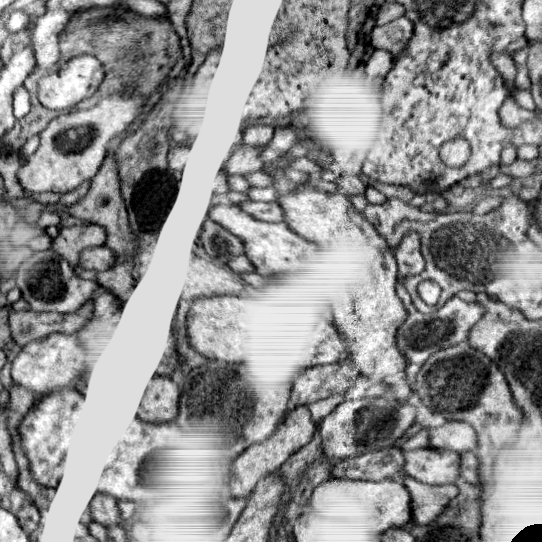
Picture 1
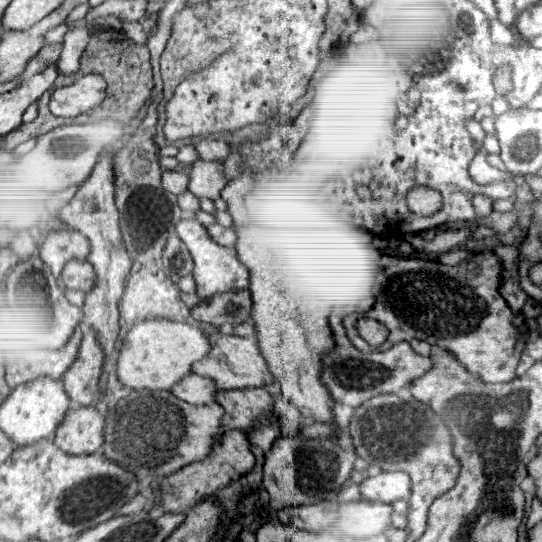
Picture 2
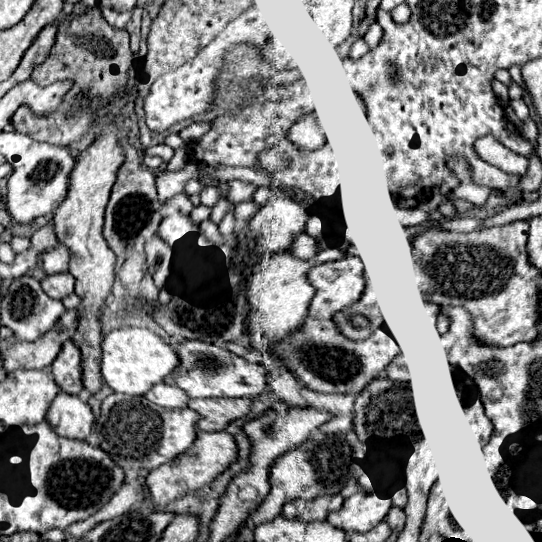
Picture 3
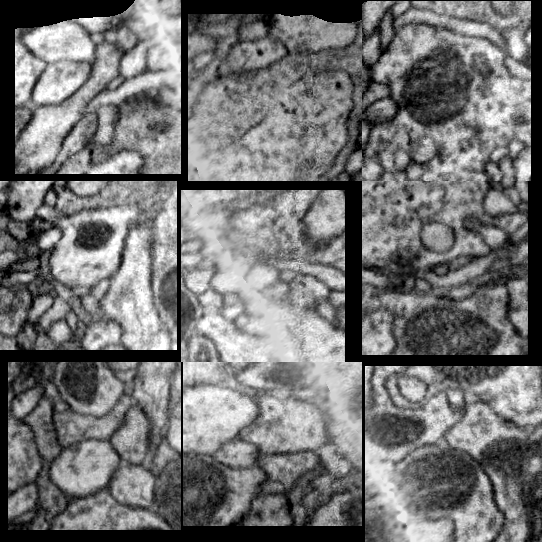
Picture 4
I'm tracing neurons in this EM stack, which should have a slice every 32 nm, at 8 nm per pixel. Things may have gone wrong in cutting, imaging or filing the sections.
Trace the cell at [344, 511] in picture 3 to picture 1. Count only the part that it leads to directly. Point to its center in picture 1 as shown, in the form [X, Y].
[426, 466]

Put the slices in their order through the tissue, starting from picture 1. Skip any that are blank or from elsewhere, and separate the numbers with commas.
1, 2, 4, 3

